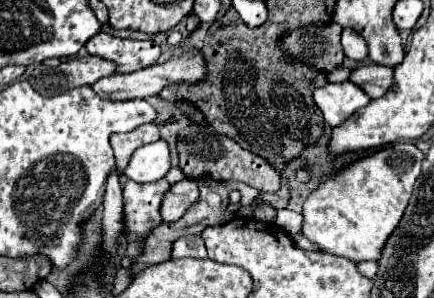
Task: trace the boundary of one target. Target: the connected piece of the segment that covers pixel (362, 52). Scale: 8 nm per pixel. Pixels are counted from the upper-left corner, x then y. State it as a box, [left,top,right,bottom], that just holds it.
[341,30,367,60]

